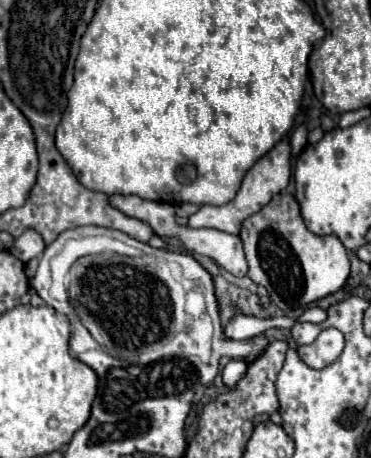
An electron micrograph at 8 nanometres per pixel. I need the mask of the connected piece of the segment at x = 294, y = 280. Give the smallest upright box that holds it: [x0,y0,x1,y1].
[239,193,349,315]

